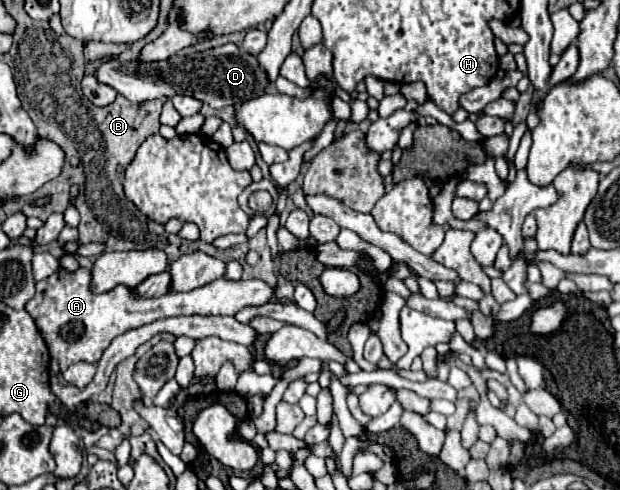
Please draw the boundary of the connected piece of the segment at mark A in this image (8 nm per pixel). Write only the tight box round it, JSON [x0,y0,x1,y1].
[26,268,274,372]

